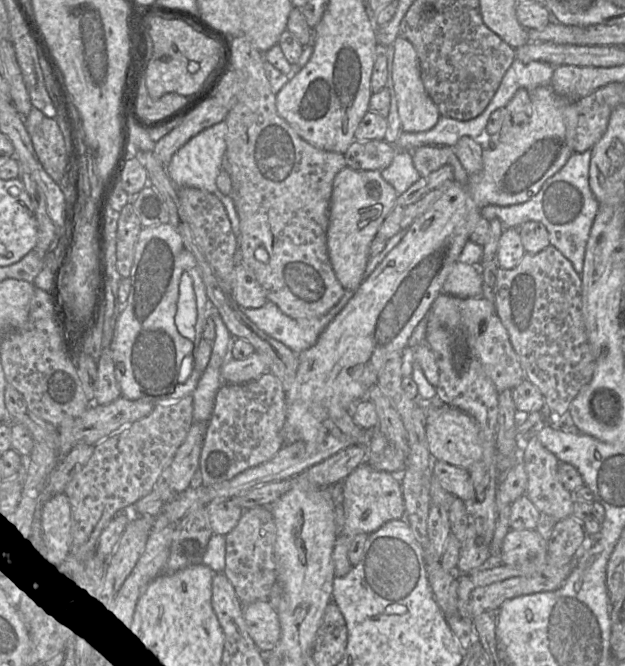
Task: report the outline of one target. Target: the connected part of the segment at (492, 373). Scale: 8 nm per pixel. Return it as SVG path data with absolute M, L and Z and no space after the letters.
M441 293L434 300L426 319L427 334L439 328L464 328L475 356L498 393L507 389L513 390L523 381L524 372L508 333L495 312L494 304L484 297L458 298Z

